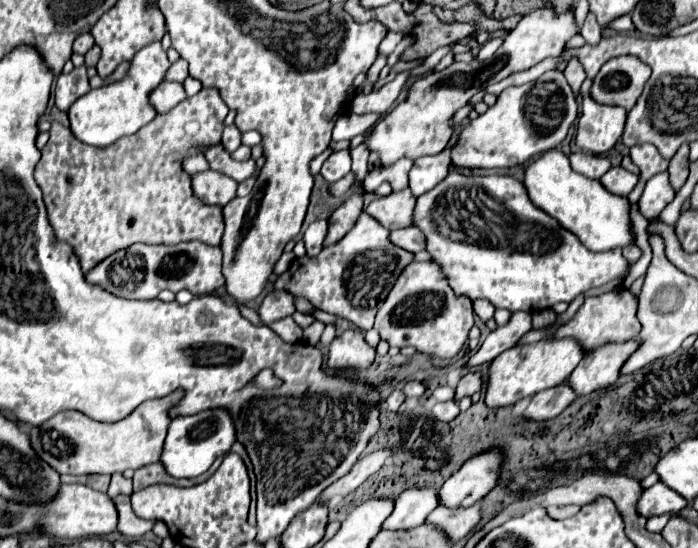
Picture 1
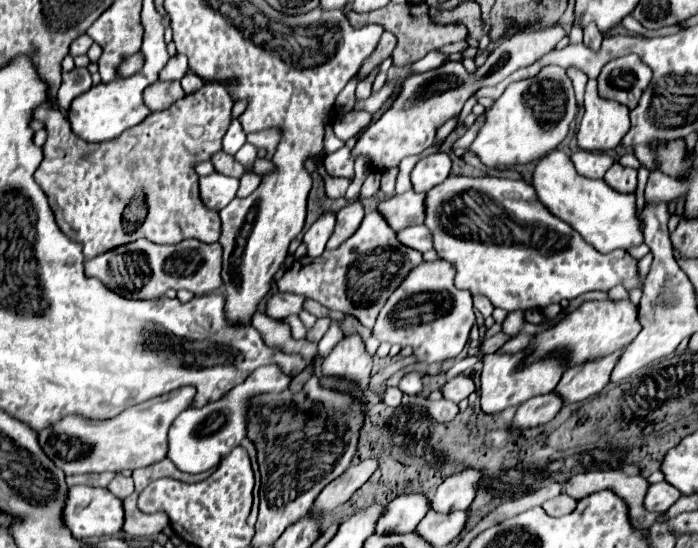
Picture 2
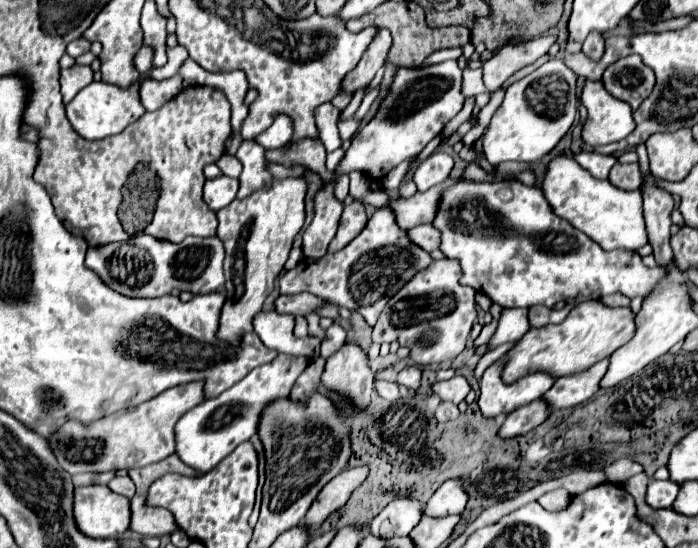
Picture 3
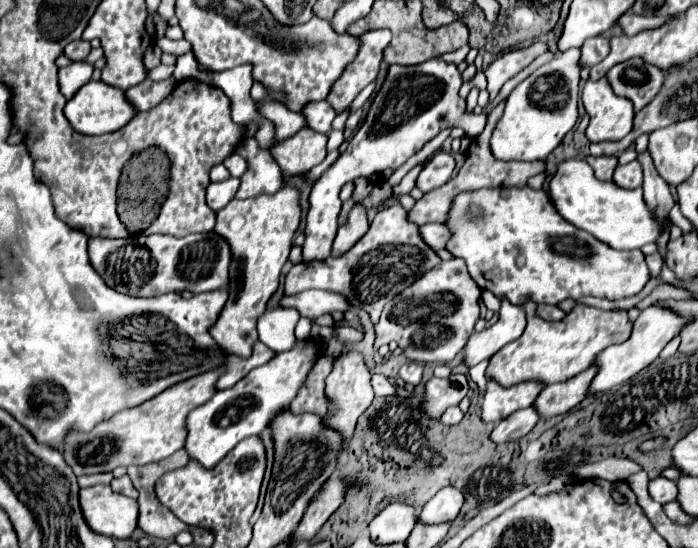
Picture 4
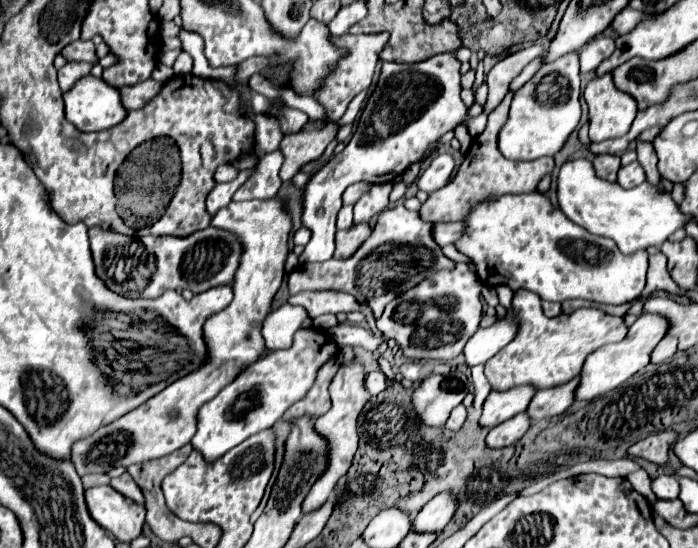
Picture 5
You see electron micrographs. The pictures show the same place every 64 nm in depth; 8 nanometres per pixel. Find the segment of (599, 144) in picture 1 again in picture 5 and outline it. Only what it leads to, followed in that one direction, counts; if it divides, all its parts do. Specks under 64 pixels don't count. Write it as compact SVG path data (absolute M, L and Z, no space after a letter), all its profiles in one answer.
M612 74L596 76L584 90L584 100L590 110L590 140L602 142L608 138L620 138L630 130L636 116L636 100L628 92L620 92L612 80Z

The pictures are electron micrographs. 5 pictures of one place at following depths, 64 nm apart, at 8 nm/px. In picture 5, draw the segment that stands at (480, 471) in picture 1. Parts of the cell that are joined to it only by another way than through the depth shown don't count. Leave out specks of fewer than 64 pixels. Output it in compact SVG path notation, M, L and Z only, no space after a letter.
M442 492L434 496L414 518L412 532L442 532L450 522L456 504L450 498L450 492Z

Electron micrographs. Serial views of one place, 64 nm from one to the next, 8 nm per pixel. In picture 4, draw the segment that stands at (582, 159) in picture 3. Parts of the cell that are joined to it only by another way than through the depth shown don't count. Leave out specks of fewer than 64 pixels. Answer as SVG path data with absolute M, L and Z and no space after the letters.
M588 156L586 162L594 168L594 174L600 180L612 180L614 168L618 166L618 158L616 156Z

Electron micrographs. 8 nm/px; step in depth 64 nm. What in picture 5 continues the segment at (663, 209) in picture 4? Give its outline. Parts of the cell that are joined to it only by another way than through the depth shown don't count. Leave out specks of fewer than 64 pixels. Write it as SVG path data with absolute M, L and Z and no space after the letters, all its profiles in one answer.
M638 140L636 142L636 152L638 152L638 162L646 170L646 180L650 184L660 184L660 172L656 168L656 150L652 150L652 142Z

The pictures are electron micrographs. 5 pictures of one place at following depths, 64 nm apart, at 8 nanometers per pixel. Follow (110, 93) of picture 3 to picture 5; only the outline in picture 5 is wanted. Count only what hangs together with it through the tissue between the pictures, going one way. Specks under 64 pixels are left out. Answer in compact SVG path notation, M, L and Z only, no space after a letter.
M92 74L78 80L64 94L66 118L82 132L100 132L124 120L120 92Z

